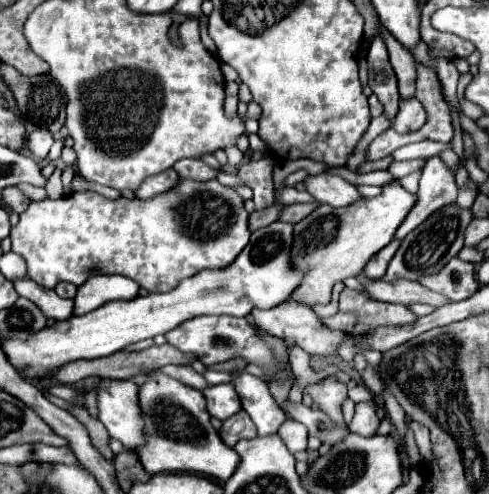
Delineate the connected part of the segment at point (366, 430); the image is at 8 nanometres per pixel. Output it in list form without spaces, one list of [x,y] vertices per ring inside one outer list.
[[[362,401],[362,403],[356,403],[356,413],[354,413],[354,419],[352,423],[348,425],[352,433],[358,433],[358,435],[364,435],[364,437],[370,437],[376,433],[380,421],[376,417],[376,403],[374,401]]]

